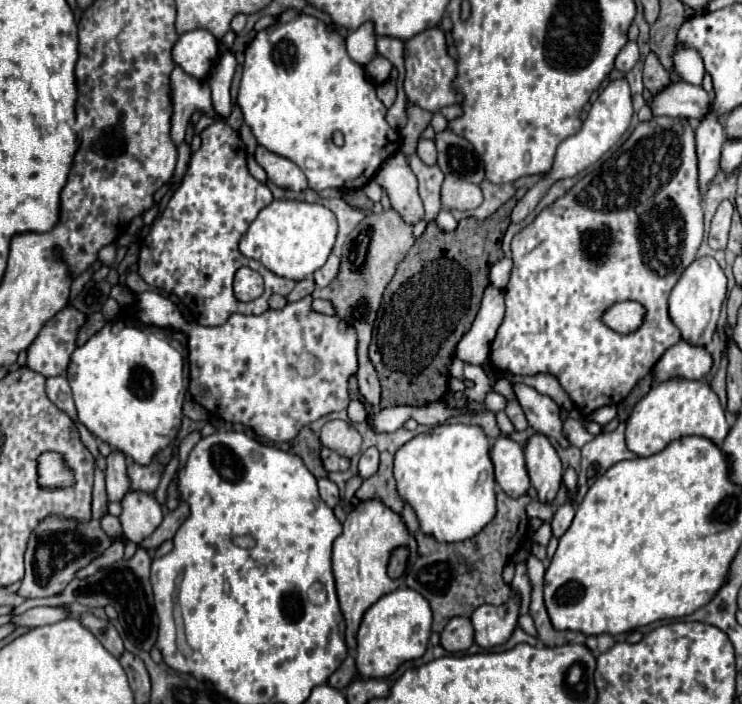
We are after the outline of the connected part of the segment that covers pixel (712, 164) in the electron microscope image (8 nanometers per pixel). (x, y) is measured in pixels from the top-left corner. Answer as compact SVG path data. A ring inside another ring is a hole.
M710 113L706 119L700 121L696 129L696 153L698 153L698 185L700 191L706 193L708 185L720 171L720 151L726 141L724 127L716 119L714 113Z

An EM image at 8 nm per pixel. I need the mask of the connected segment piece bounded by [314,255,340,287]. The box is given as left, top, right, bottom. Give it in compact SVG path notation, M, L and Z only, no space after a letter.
M330 255L328 261L326 261L326 265L314 273L316 285L318 287L326 287L338 275L338 267L340 267L340 259L336 255Z

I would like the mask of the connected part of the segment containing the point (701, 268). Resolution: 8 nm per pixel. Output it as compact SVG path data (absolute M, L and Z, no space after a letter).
M712 257L696 259L682 273L682 277L678 279L678 283L674 285L674 289L670 293L668 311L670 311L672 323L680 329L684 341L688 341L692 345L700 345L700 347L704 347L712 341L724 297L726 297L726 275Z

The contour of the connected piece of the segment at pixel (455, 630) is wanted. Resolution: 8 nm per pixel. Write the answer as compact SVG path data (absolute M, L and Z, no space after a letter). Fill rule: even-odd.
M454 617L440 635L440 645L448 653L466 651L472 643L474 643L474 629L472 629L470 619L466 617Z

